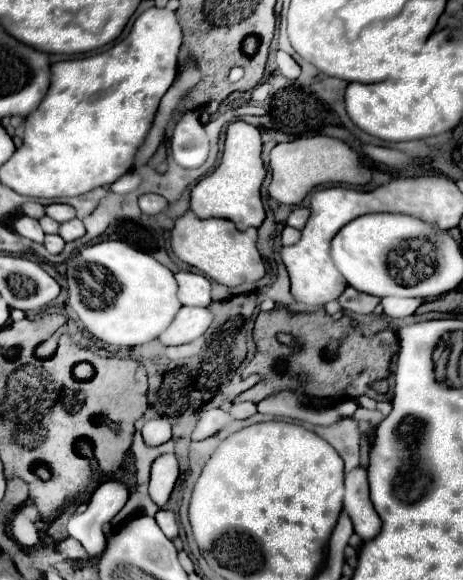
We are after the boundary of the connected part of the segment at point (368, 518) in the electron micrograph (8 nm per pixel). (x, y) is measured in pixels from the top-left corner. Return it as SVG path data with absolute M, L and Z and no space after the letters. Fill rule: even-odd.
M357 466L345 474L345 498L343 510L349 514L355 534L363 540L371 540L381 530L381 518L377 516L371 500L369 500L369 484L367 470Z

